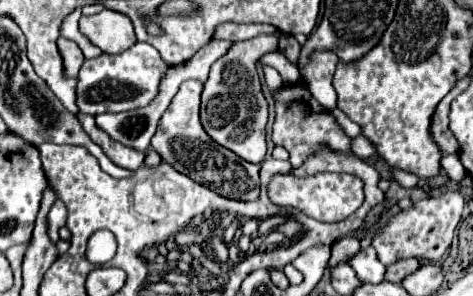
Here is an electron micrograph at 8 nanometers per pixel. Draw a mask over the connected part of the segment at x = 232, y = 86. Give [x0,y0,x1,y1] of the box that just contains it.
[200,35,278,163]

